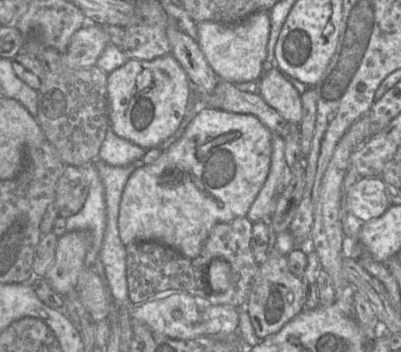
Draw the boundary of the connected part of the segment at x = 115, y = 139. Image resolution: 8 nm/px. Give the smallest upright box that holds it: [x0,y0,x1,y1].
[99,127,145,166]

